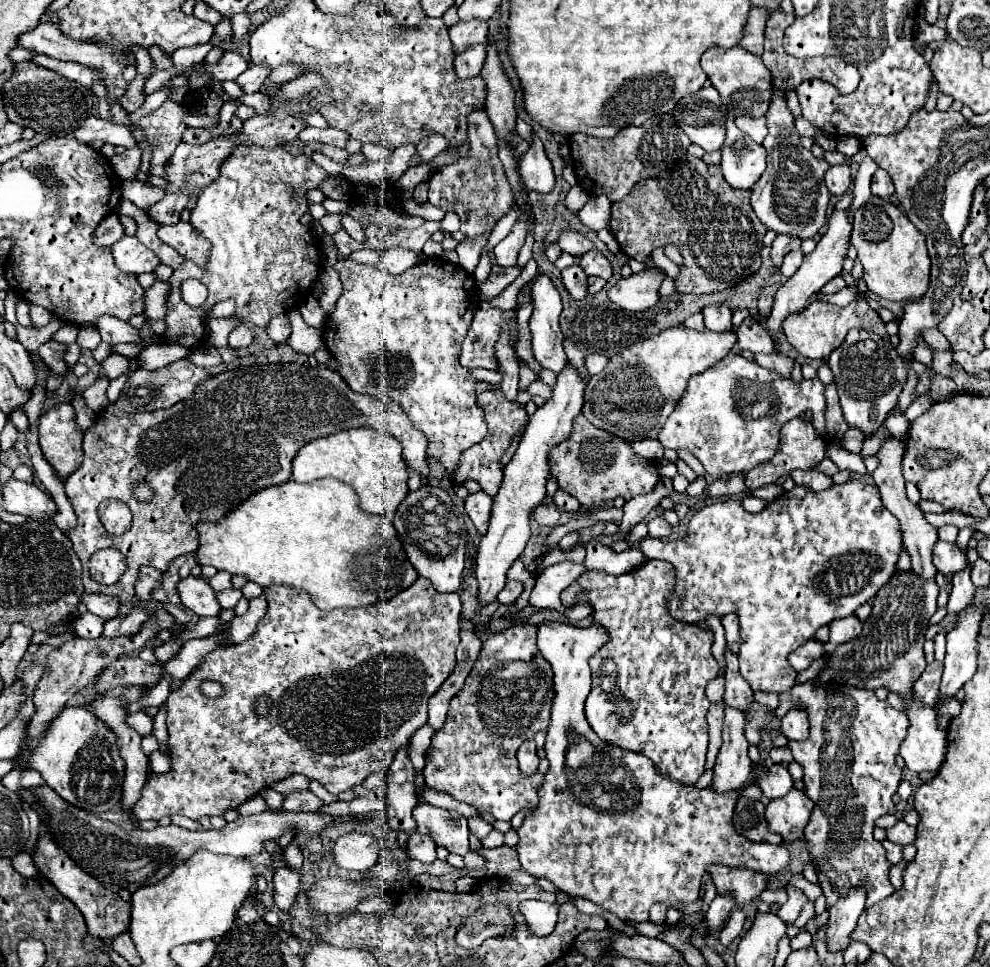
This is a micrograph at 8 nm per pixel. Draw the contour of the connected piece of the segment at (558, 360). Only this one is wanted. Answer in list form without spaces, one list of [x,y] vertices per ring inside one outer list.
[[[538,272],[536,280],[532,282],[532,304],[534,312],[530,318],[530,330],[534,336],[534,358],[540,362],[540,366],[560,372],[560,368],[566,364],[566,354],[562,348],[564,336],[558,324],[562,300],[546,274]]]

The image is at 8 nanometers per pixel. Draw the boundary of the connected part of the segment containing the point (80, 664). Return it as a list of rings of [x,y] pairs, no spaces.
[[[158,610],[150,620],[146,620],[142,624],[142,628],[134,636],[128,636],[128,640],[104,640],[104,638],[84,640],[84,638],[72,638],[64,646],[52,650],[48,654],[50,672],[48,672],[48,676],[44,676],[44,680],[40,680],[40,688],[36,688],[36,720],[32,720],[32,732],[28,732],[28,738],[30,736],[40,736],[40,732],[44,732],[44,728],[48,726],[48,720],[52,720],[52,716],[56,716],[56,712],[60,712],[60,708],[64,708],[66,702],[78,690],[88,686],[88,682],[92,678],[96,678],[96,674],[100,674],[104,666],[112,664],[112,660],[120,658],[126,652],[142,650],[152,638],[156,638],[156,634],[162,628],[174,630],[174,626],[176,626],[176,620],[166,610]]]

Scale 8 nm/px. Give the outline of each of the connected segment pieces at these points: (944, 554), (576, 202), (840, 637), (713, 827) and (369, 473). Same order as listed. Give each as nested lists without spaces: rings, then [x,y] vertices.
[[[938,540],[936,548],[934,548],[934,566],[938,568],[940,574],[954,576],[960,570],[968,568],[968,558],[956,544],[948,544],[948,542]]]
[[[574,184],[572,188],[570,188],[570,192],[566,194],[566,206],[572,210],[572,212],[578,212],[584,204],[586,204],[586,200],[588,200],[588,194],[582,190],[582,186],[578,186],[578,184]]]
[[[852,614],[846,616],[844,620],[838,620],[836,624],[830,624],[830,644],[846,644],[860,636],[862,632],[862,622]]]
[[[544,622],[538,626],[538,648],[552,666],[556,696],[552,702],[552,722],[546,732],[544,750],[550,768],[540,788],[540,804],[516,830],[520,838],[516,852],[522,868],[536,878],[544,876],[552,880],[562,892],[592,900],[628,924],[646,922],[654,904],[678,908],[696,902],[700,898],[702,878],[704,874],[708,876],[712,864],[748,868],[764,876],[784,870],[790,864],[790,852],[782,844],[758,844],[734,830],[732,814],[742,790],[720,794],[712,786],[696,788],[694,784],[680,784],[670,776],[662,776],[650,758],[606,744],[592,732],[584,716],[584,700],[590,694],[588,660],[606,642],[608,632],[600,624],[580,628]]]
[[[376,428],[342,430],[308,442],[298,450],[292,462],[292,478],[304,484],[314,482],[316,478],[342,480],[358,492],[360,506],[370,514],[392,514],[408,494],[408,472],[402,448],[396,438]]]

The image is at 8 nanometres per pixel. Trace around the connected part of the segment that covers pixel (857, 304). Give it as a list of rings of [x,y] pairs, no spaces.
[[[814,300],[810,302],[804,312],[796,318],[788,318],[784,324],[784,334],[788,338],[788,342],[806,358],[828,358],[828,354],[832,350],[836,350],[846,334],[852,330],[852,328],[864,328],[864,330],[870,330],[878,336],[886,336],[886,324],[882,322],[882,318],[878,316],[876,310],[872,310],[868,306],[866,300],[854,300],[850,302],[848,306],[844,308],[838,308],[834,304],[828,304],[828,302],[820,302],[820,300]]]

